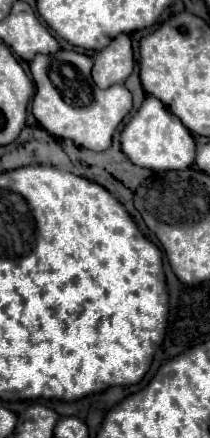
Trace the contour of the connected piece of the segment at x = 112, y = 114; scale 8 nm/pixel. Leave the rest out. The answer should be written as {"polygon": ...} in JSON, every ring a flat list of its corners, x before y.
{"polygon":[[60,49,54,55,38,55,30,63,30,71,36,85,32,113,50,135,72,139,92,151,106,151,112,145,116,127,132,109,132,95,124,85,98,89,92,79,92,59,78,51]]}

